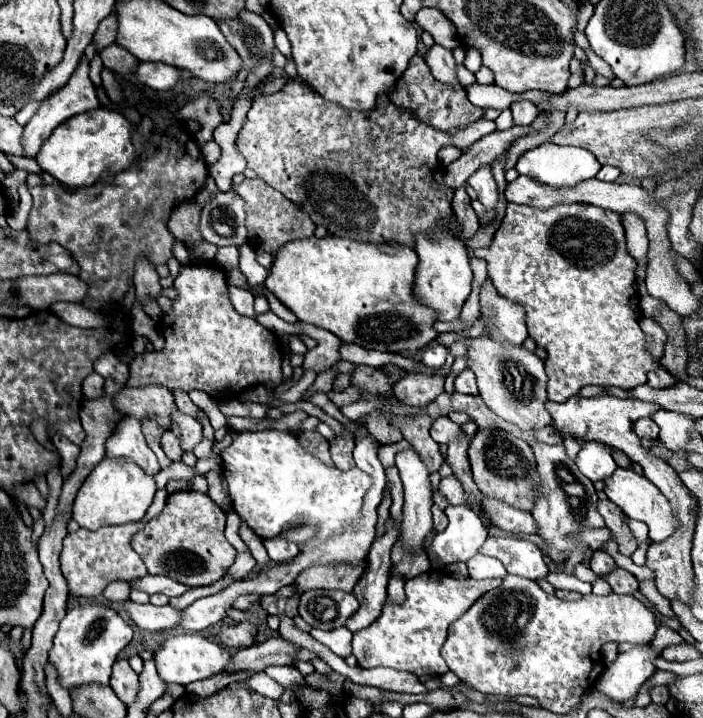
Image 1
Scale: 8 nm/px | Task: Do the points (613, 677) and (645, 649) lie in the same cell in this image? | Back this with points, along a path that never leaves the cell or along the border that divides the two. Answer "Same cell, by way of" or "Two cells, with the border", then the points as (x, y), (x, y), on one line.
Same cell, by way of (629, 663)

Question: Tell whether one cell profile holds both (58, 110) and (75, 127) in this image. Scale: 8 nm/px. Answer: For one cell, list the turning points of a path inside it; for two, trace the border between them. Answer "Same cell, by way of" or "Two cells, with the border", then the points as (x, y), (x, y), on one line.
Two cells, with the border (35, 158), (56, 126), (63, 124), (72, 116), (101, 107)

